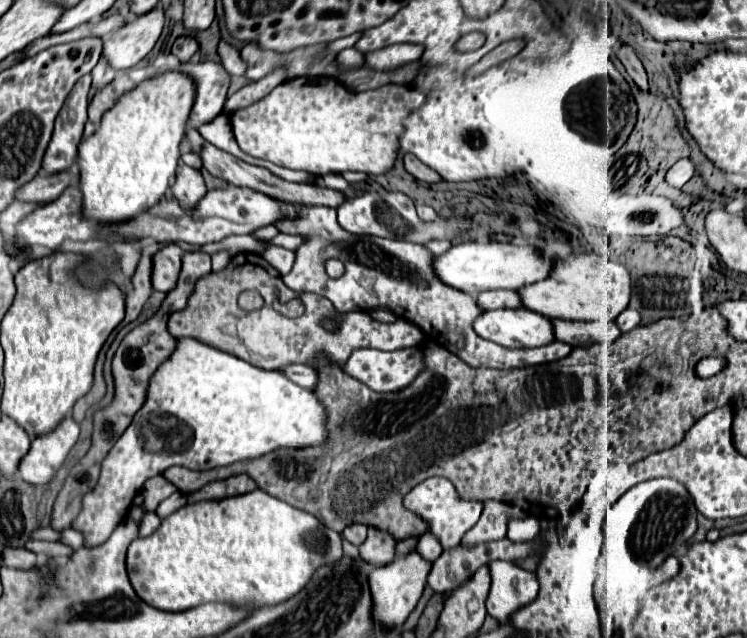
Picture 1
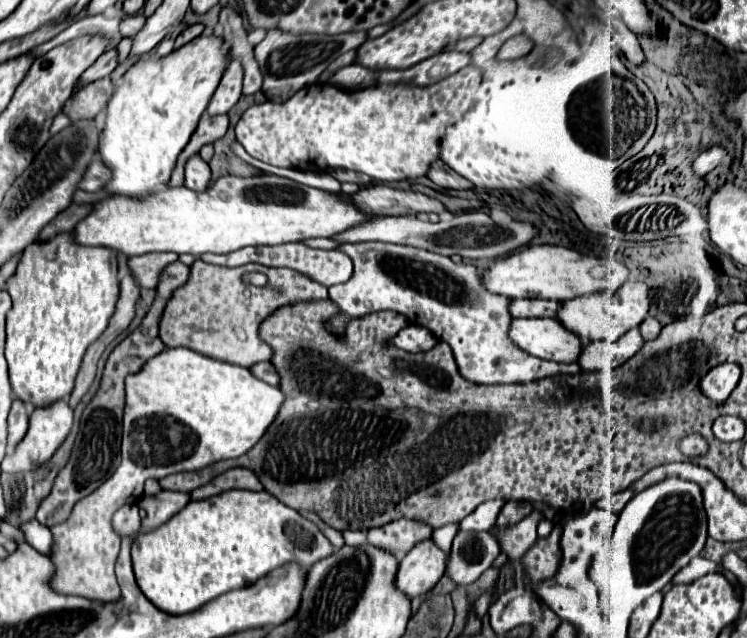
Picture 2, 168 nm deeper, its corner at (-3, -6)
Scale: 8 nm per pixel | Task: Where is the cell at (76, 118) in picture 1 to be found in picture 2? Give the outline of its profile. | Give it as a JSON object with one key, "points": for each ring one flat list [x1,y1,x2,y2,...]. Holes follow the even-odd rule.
{"points":[[110,49,106,53,102,53,86,71,84,75,80,77,82,83,86,81,96,81,96,79,102,79,106,75,110,75,118,65,118,49]]}

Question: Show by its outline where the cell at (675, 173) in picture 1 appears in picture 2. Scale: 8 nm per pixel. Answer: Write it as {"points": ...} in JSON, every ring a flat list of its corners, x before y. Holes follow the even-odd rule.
{"points":[[720,145,702,151,702,153,698,155,698,159,694,161,694,171,696,171,696,175,704,177,706,173,710,173,710,171,712,171,720,161,722,161,724,155,726,155,726,149,720,147]]}

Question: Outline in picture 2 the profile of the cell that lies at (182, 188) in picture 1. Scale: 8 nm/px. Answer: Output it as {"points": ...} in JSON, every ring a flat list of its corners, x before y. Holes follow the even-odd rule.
{"points":[[194,153,186,161,186,187,194,191,204,191,208,183,210,183,210,167,198,153]]}

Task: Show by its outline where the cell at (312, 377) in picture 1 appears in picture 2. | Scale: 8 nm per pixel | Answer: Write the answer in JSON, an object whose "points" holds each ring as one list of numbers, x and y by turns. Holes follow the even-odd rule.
{"points":[[260,361,260,363,254,363,252,367,250,367,250,371,252,371,252,375,256,375,256,379,262,379,262,381,266,381,268,385,276,385,278,387,278,375,276,375,276,369,268,363,268,361]]}

